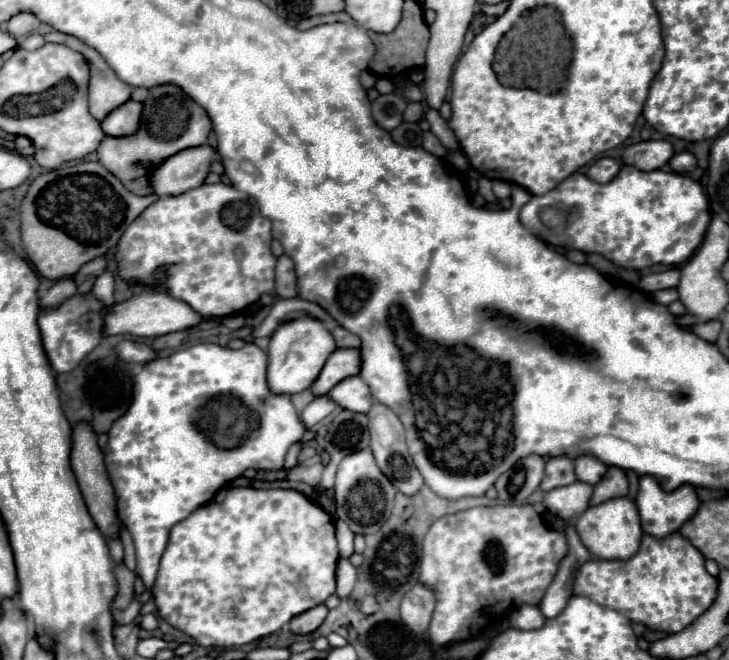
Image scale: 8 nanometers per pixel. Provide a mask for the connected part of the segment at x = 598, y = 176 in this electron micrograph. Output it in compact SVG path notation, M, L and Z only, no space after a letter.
M602 157L588 169L588 177L596 183L608 183L610 179L614 179L618 175L620 167L622 167L620 161L610 159L610 157Z

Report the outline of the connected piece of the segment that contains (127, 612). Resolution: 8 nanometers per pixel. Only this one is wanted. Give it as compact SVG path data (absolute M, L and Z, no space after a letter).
M134 599L132 605L128 605L124 611L116 611L112 615L112 619L114 619L116 625L128 625L128 623L132 623L136 619L138 613L140 613L140 603Z

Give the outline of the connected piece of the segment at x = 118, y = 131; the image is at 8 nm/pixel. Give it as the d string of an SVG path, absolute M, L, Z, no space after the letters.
M132 99L112 109L100 123L104 133L110 137L126 137L136 133L138 121L140 121L140 109L142 109L142 103Z

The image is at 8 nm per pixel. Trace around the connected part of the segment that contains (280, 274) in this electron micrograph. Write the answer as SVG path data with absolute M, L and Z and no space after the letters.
M288 255L278 257L274 291L276 291L276 297L280 297L280 299L298 297L298 279L296 279L296 271L294 271L292 259Z

